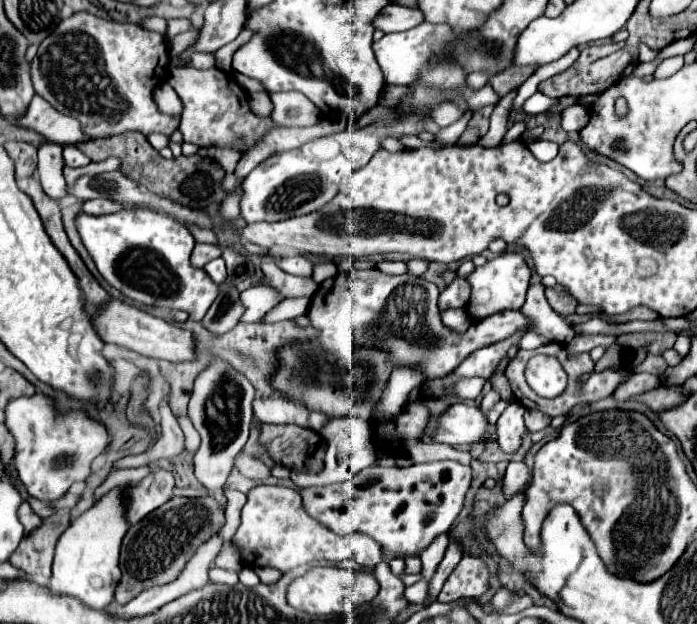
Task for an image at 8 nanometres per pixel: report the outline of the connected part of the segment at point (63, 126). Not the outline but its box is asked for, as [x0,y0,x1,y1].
[9,95,87,145]

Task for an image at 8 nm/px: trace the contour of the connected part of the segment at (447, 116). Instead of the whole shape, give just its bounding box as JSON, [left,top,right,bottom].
[433,103,465,127]

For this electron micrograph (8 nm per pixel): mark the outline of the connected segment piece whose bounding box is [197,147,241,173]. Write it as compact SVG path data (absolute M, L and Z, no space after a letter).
M201 147L197 153L203 155L203 157L215 159L227 173L233 173L237 161L241 159L241 155L237 151L233 151L233 149L219 149L219 147Z

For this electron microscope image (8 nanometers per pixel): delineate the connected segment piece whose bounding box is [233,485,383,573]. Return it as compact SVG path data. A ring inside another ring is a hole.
M257 485L247 493L247 503L241 511L241 525L233 535L233 543L239 549L241 563L245 567L273 567L281 573L301 565L311 565L313 561L341 563L345 559L353 559L363 567L375 567L383 561L381 547L377 547L369 535L343 535L323 527L305 511L299 489L279 485Z

